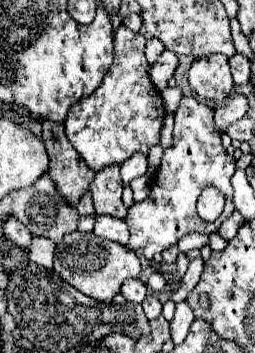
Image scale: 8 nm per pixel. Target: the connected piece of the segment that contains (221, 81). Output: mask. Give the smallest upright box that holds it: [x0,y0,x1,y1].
[189,54,233,100]

